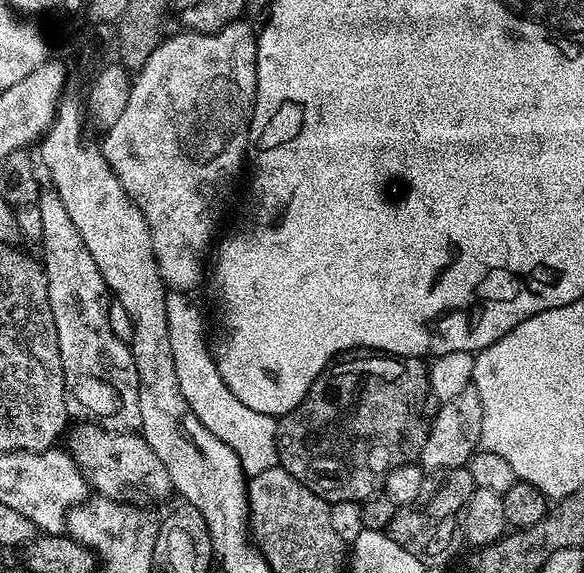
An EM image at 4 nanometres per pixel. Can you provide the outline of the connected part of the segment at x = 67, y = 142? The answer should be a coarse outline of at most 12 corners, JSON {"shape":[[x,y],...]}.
{"shape":[[66,98],[40,164],[134,323],[140,434],[207,518],[249,517],[240,458],[180,394],[146,215]]}

